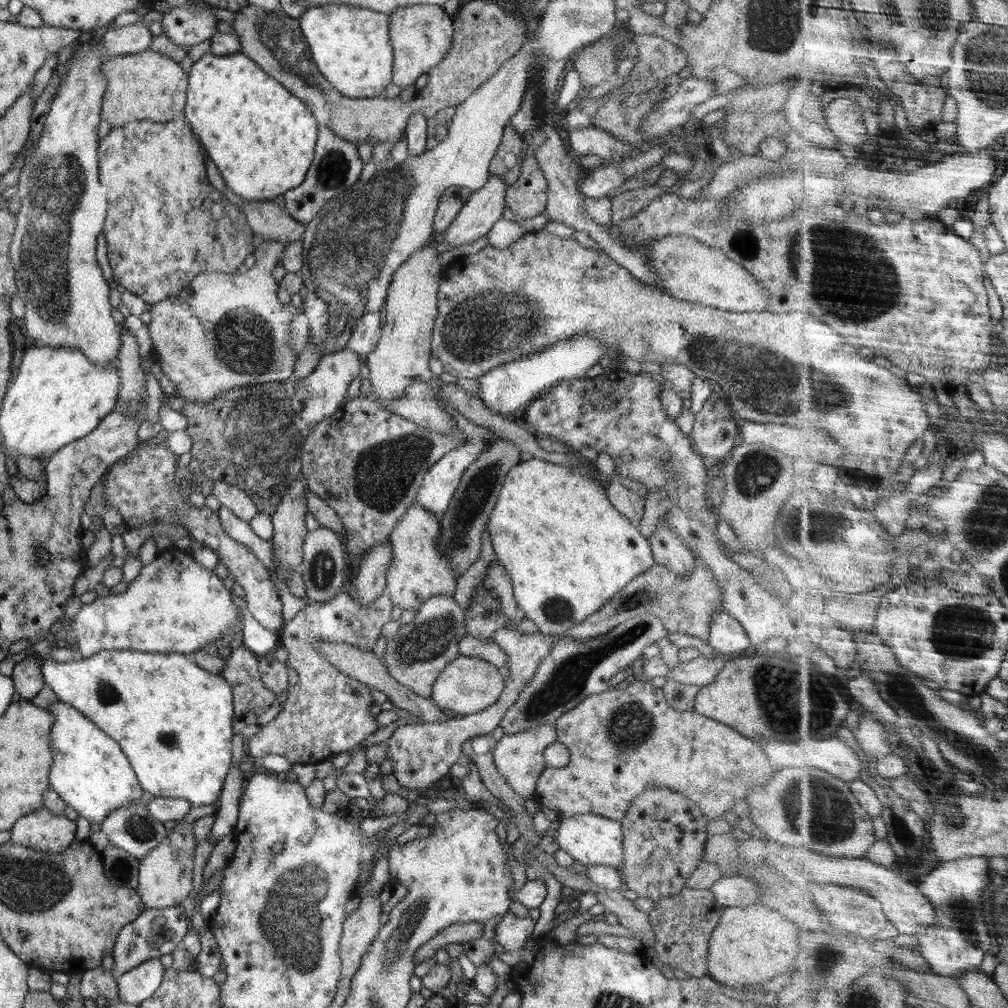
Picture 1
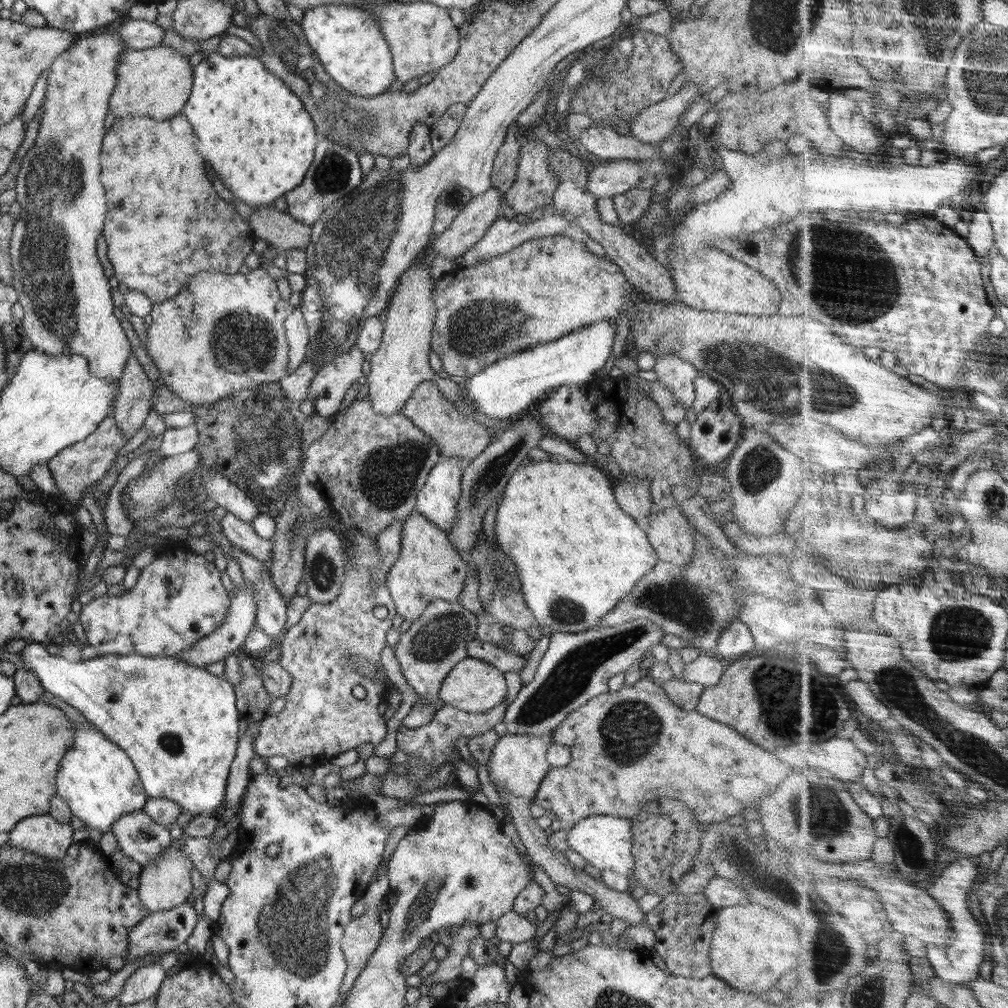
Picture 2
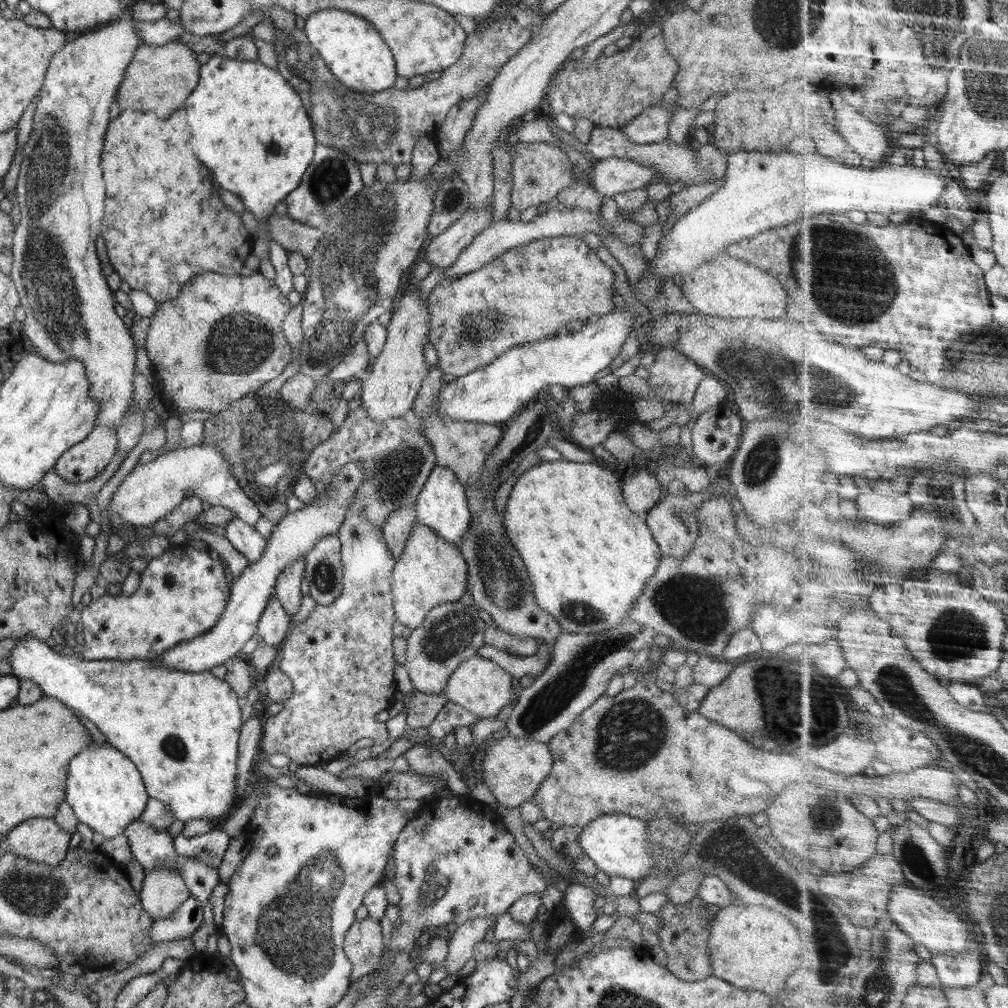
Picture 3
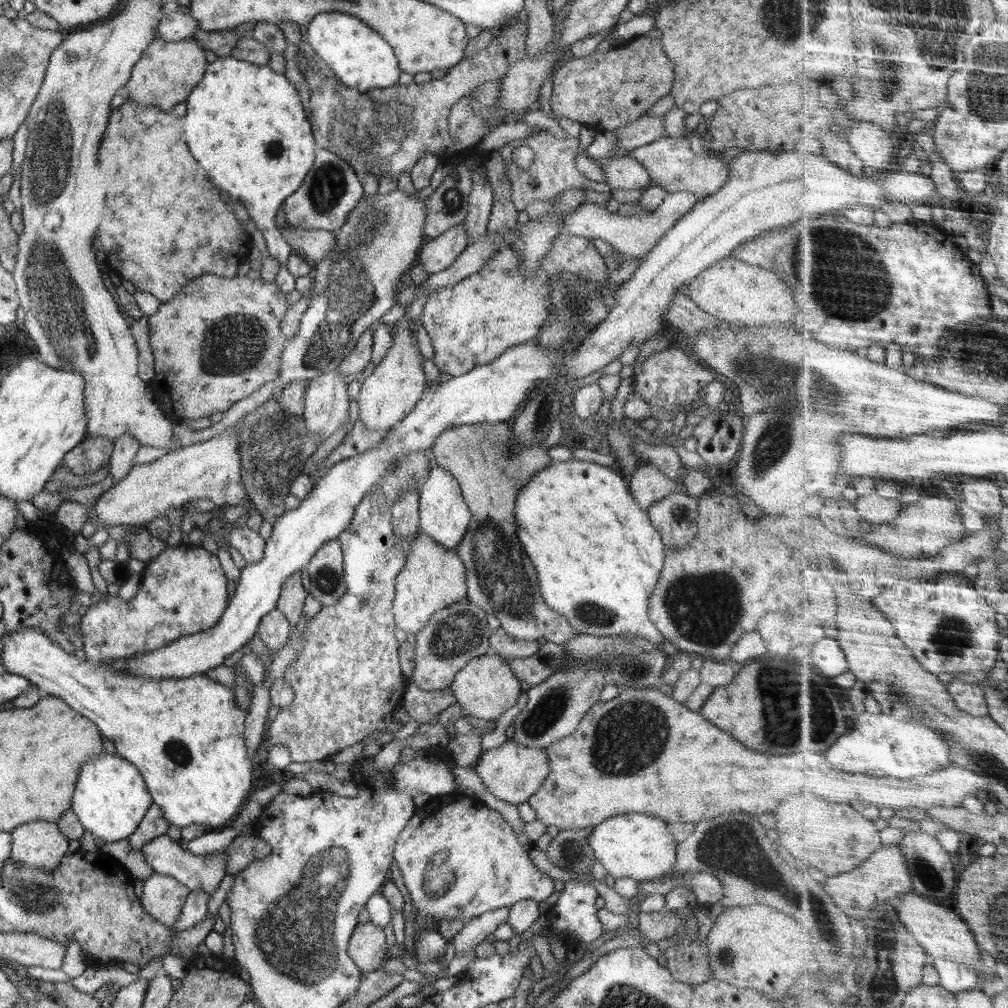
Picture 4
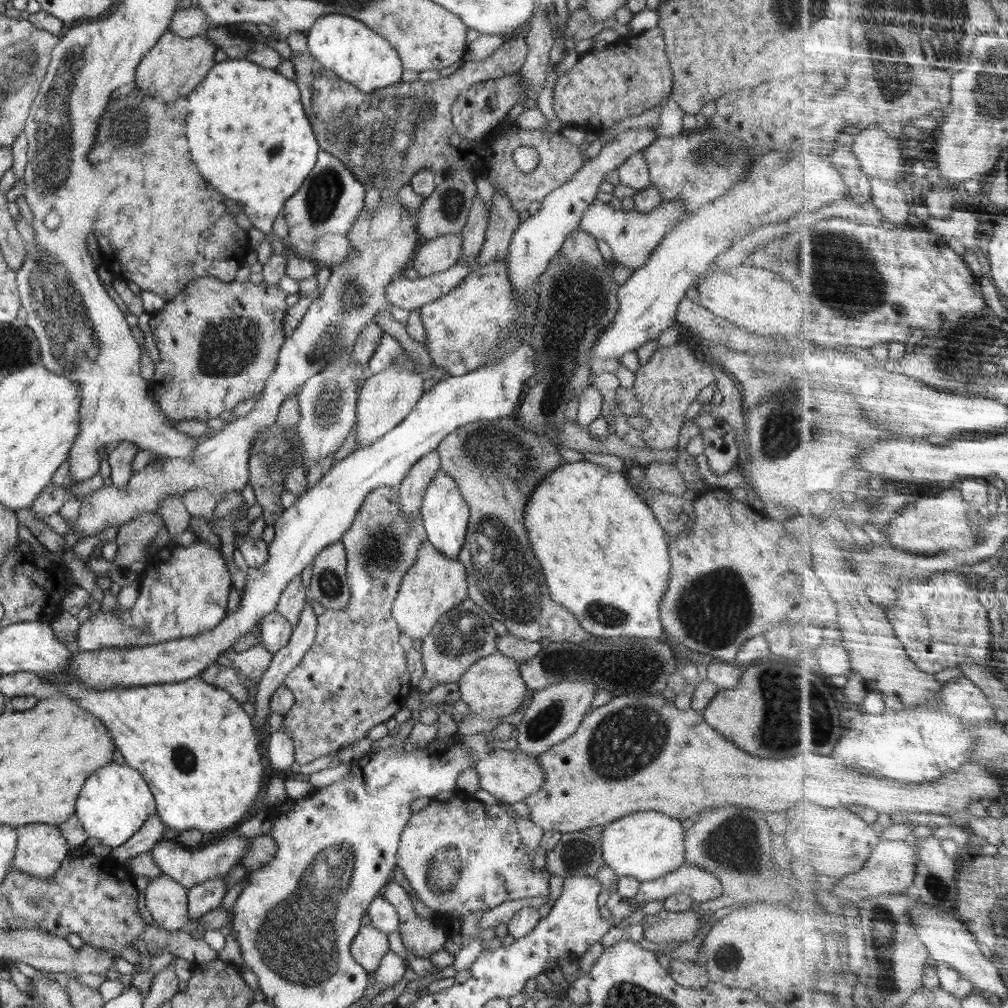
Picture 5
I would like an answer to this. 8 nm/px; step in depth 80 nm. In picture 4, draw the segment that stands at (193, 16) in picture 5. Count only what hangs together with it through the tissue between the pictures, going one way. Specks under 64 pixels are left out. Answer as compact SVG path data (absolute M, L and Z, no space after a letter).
M186 9L172 10L162 18L156 26L156 38L164 41L180 41L192 38L200 30L200 22L196 21Z

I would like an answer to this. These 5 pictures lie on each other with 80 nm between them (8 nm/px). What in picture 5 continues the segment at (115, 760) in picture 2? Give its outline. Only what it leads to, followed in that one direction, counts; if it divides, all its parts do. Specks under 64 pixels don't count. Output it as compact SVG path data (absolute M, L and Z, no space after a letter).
M112 761L90 773L78 793L75 815L89 836L115 849L124 844L156 812L155 798L138 770L127 763Z

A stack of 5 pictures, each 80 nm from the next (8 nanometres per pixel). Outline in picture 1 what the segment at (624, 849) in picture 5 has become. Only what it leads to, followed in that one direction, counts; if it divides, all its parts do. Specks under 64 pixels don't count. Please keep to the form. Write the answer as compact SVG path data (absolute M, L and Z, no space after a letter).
M579 814L570 818L560 818L555 839L560 849L582 864L603 864L617 869L622 866L624 860L622 831L621 821L610 820L596 814Z

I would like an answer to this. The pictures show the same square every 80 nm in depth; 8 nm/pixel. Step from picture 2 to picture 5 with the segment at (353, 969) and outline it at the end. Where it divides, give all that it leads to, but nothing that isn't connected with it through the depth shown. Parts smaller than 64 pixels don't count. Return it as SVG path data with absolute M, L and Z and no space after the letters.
M369 924L361 926L351 942L350 951L354 960L370 974L378 970L383 956L388 953L387 935Z

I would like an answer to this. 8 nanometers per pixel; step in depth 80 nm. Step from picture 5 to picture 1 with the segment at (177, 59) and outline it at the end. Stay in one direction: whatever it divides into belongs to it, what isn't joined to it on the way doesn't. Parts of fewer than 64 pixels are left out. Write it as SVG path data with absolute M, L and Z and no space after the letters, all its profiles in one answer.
M146 48L140 53L108 58L106 64L102 64L102 73L107 85L102 99L101 120L107 120L112 127L140 120L152 120L155 124L184 120L188 74L182 70L180 62Z

